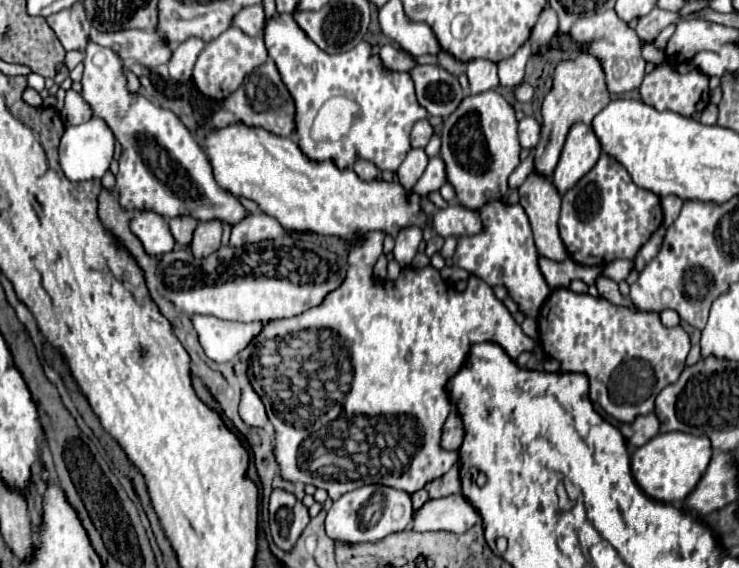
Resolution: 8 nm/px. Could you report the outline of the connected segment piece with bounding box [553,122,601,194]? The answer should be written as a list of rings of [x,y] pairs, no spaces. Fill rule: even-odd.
[[[581,122],[575,124],[567,134],[567,142],[553,174],[553,184],[557,192],[563,194],[573,188],[595,166],[599,156],[601,144],[593,134],[591,126]]]

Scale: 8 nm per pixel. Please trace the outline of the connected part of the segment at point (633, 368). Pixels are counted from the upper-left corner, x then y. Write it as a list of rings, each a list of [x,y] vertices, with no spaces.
[[[557,288],[557,290],[553,290],[553,292],[551,292],[551,296],[545,300],[543,308],[539,310],[539,316],[537,316],[537,326],[539,326],[539,338],[541,338],[541,348],[543,348],[543,354],[545,354],[545,356],[549,356],[549,358],[559,360],[559,362],[561,362],[561,372],[583,372],[583,374],[587,374],[589,384],[591,384],[591,400],[593,400],[593,402],[597,402],[597,404],[599,404],[599,406],[601,406],[601,408],[603,408],[609,416],[617,418],[619,422],[633,422],[633,420],[635,420],[635,416],[653,412],[653,406],[655,406],[653,402],[655,402],[657,394],[659,394],[665,386],[673,384],[673,382],[679,378],[681,370],[685,368],[685,358],[687,358],[689,348],[691,348],[687,332],[685,332],[681,326],[665,328],[665,326],[661,324],[661,320],[659,320],[659,314],[657,314],[657,312],[635,312],[635,310],[625,308],[625,306],[615,306],[615,304],[611,304],[609,300],[601,298],[601,296],[593,298],[591,294],[575,294],[575,292],[567,290],[567,288]]]

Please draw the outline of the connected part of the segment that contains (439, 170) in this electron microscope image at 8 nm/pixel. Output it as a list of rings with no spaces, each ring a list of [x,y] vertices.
[[[433,156],[433,158],[429,158],[429,164],[427,164],[423,176],[417,180],[417,184],[415,184],[415,188],[411,188],[411,192],[415,192],[423,200],[431,192],[437,192],[443,184],[447,184],[443,158],[441,156]]]

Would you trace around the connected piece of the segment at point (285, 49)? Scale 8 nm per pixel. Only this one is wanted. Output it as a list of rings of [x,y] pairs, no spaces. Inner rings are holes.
[[[277,14],[265,28],[265,46],[295,102],[295,136],[301,152],[309,160],[335,160],[339,168],[351,168],[357,160],[369,160],[379,170],[395,172],[411,150],[409,132],[413,124],[427,118],[427,110],[417,102],[409,72],[387,70],[369,42],[359,42],[351,52],[327,54],[295,24],[291,14]],[[331,96],[345,96],[361,106],[361,120],[337,142],[313,140],[309,128],[315,114]]]

